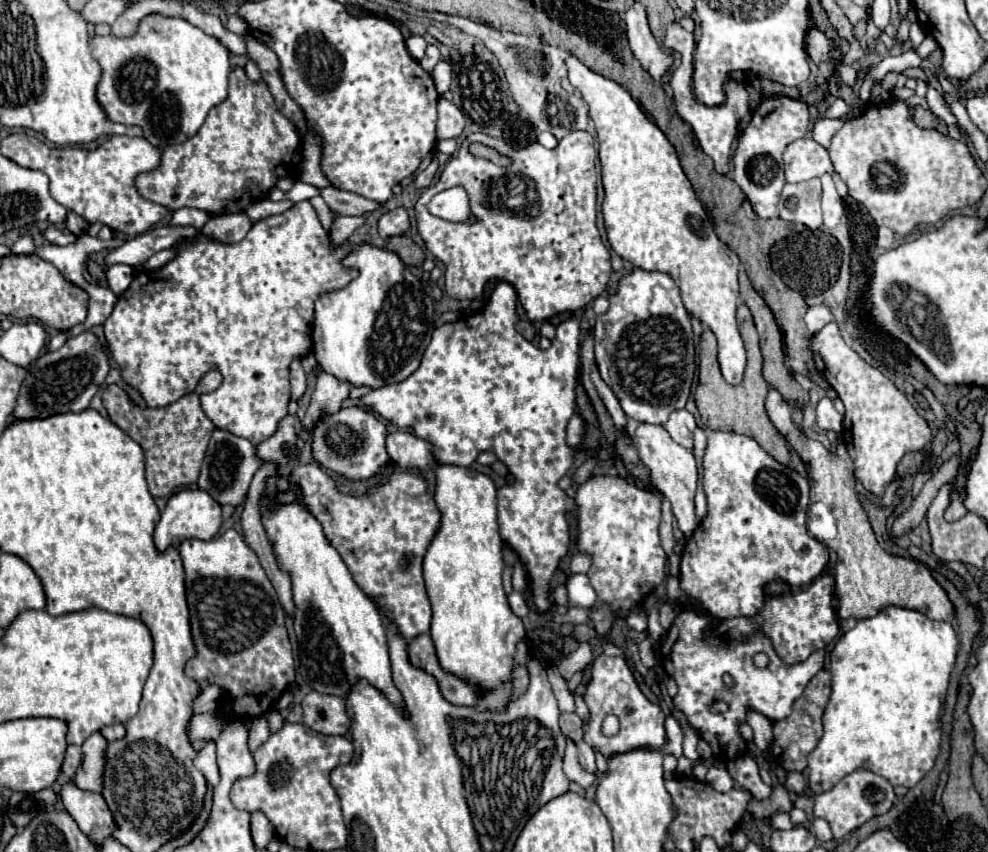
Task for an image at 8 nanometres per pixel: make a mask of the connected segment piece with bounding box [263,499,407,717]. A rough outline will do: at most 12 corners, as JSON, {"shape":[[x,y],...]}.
{"shape":[[303,501],[263,509],[293,581],[299,673],[405,713],[387,631]]}

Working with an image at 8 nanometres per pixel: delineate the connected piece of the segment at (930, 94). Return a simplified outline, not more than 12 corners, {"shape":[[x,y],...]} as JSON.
{"shape":[[935,87],[927,89],[929,109],[947,125],[957,125],[957,119],[945,107],[941,93]]}

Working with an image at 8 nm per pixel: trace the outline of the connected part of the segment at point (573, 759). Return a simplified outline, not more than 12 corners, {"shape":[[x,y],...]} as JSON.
{"shape":[[567,741],[563,771],[583,789],[593,785],[595,773],[587,773],[577,761],[573,741]]}

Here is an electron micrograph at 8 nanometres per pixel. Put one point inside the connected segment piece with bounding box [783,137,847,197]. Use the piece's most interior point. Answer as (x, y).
(804, 159)

